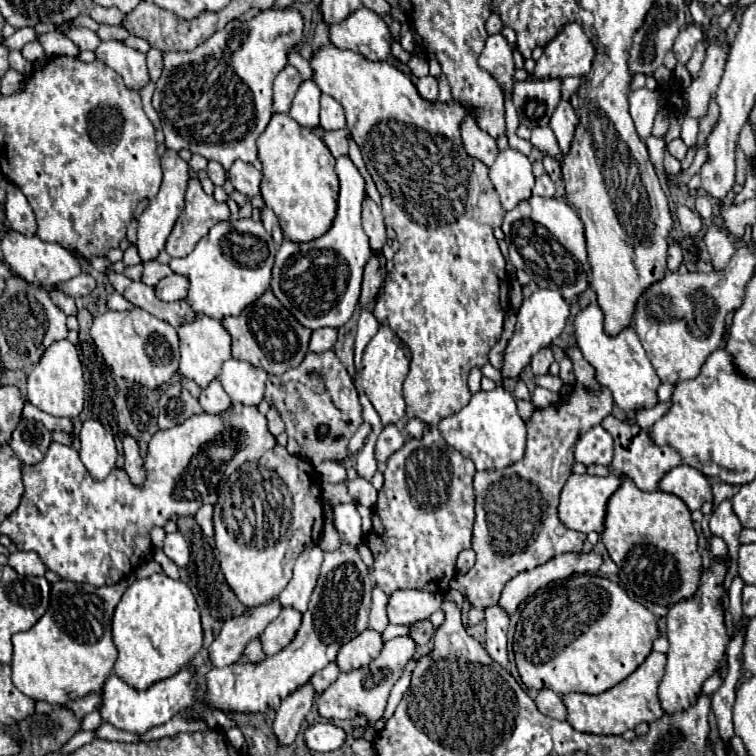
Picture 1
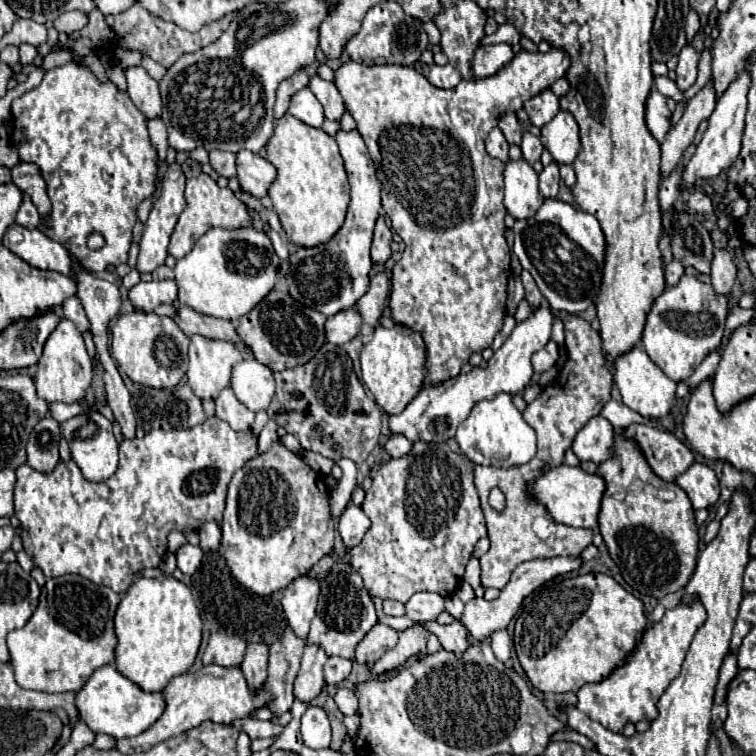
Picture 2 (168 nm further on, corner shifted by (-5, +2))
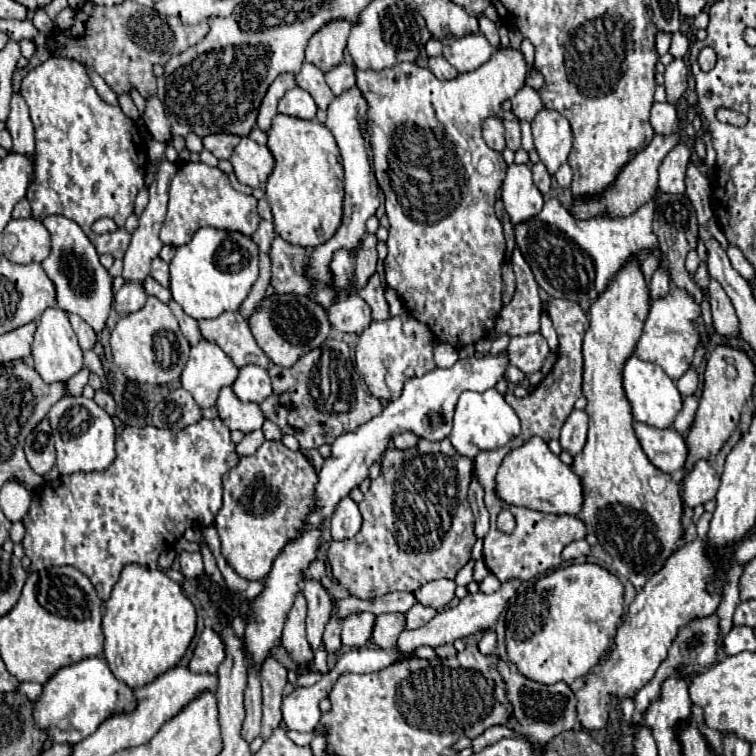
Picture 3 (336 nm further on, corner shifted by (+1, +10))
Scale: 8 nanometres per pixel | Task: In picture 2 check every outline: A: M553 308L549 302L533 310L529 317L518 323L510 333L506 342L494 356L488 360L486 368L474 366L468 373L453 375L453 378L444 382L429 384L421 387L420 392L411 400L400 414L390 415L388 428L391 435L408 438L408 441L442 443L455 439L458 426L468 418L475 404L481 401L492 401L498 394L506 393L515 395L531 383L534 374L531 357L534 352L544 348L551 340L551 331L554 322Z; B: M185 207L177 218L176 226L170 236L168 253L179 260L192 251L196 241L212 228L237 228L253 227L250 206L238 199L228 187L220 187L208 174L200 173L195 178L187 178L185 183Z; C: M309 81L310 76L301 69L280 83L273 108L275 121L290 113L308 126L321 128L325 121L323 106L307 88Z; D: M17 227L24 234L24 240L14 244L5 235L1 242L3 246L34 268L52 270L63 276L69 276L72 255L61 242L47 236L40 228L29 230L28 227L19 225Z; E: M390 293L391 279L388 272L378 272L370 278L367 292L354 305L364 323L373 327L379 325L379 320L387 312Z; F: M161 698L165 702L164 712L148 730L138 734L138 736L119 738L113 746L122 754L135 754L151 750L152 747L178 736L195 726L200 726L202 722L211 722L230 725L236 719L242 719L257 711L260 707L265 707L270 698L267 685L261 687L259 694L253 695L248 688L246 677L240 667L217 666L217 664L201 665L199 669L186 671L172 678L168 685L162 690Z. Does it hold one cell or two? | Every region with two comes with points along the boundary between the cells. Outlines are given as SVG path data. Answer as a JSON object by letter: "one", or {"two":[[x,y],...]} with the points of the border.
{"A":"one","B":"one","C":{"two":[[306,87],[297,91],[290,98],[287,112]]},"D":"one","E":"one","F":"one"}

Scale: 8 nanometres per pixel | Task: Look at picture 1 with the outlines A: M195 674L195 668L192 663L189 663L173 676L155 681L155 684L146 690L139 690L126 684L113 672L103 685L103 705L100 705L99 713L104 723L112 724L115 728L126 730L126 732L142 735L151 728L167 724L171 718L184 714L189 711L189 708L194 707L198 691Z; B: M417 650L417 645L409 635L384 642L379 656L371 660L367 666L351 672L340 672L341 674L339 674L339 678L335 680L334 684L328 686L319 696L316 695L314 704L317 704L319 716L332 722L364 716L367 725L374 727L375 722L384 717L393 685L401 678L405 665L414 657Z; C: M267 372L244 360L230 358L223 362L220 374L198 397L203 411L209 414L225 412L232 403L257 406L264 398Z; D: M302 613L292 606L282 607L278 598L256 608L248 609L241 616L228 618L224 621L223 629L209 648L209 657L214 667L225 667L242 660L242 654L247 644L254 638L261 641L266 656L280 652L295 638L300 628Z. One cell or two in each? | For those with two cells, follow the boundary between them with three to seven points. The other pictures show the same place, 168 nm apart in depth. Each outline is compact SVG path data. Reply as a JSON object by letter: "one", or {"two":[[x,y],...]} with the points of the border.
{"A":"one","B":"one","C":{"two":[[216,376],[223,389],[232,402]]},"D":{"two":[[282,607],[269,623],[258,638]]}}

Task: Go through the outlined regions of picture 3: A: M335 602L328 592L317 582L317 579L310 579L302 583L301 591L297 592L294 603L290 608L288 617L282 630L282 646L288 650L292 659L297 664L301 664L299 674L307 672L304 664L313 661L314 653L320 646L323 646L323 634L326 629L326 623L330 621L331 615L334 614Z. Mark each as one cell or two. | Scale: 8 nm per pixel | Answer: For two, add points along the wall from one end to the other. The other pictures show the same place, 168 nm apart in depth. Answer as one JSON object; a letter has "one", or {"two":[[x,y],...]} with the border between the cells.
{"A":{"two":[[301,590],[306,600],[305,638],[309,647],[314,652]]}}

